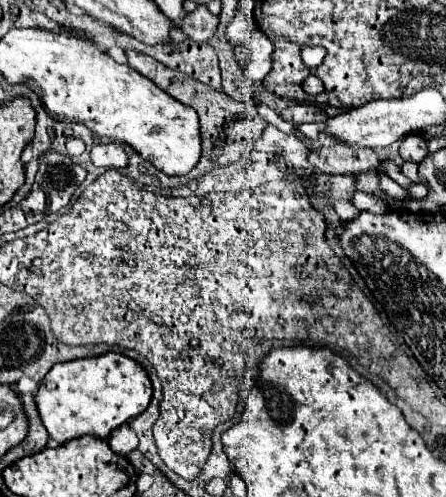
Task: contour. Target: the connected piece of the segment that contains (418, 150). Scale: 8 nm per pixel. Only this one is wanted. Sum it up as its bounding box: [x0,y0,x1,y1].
[399,136,427,164]

